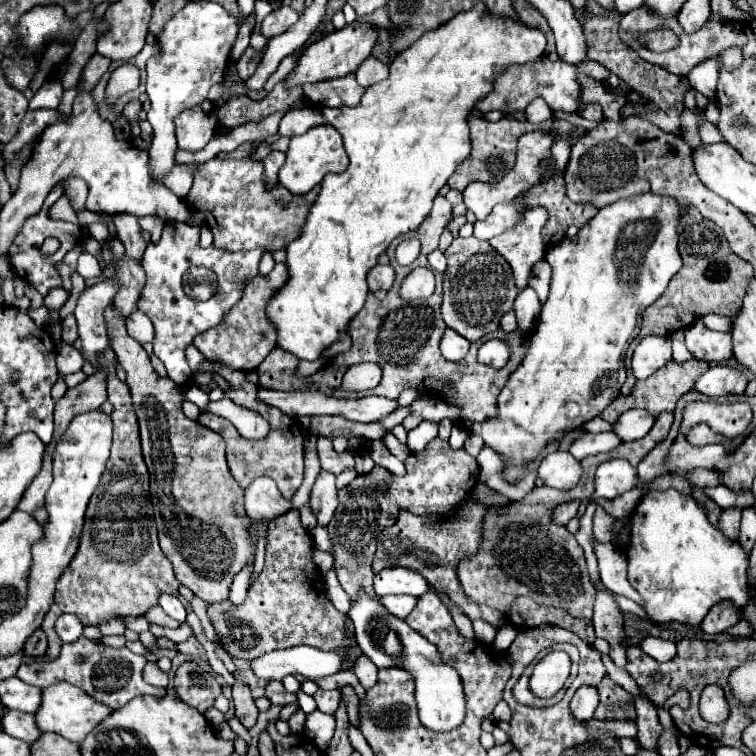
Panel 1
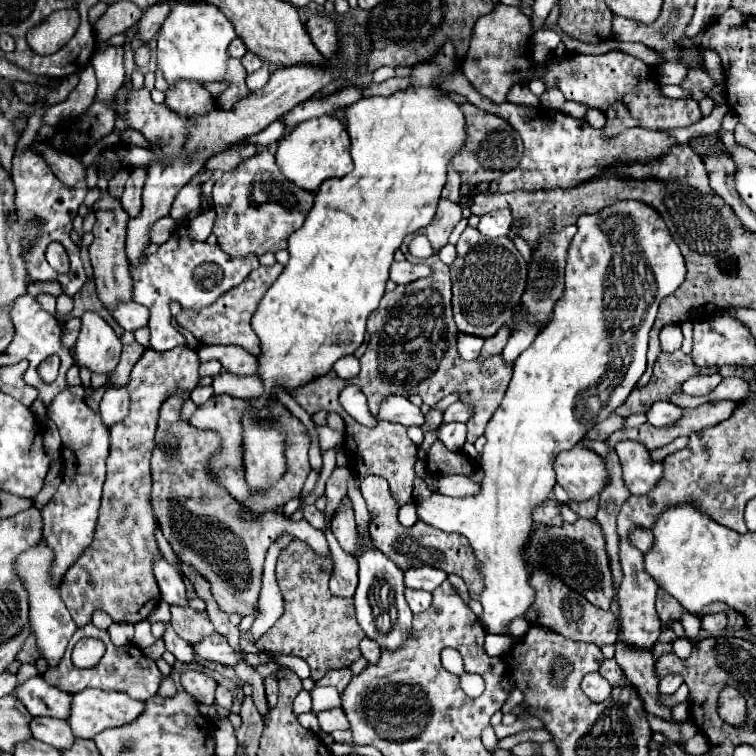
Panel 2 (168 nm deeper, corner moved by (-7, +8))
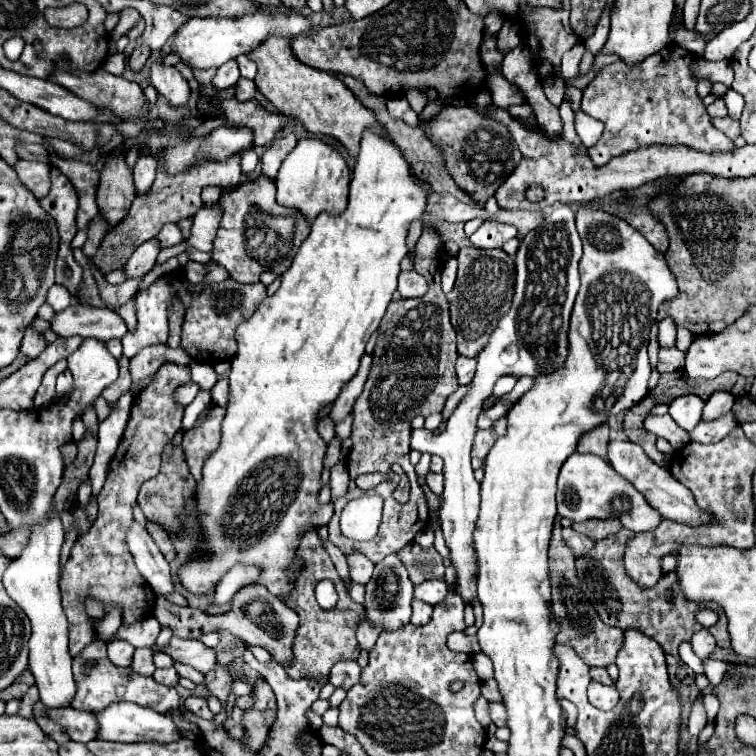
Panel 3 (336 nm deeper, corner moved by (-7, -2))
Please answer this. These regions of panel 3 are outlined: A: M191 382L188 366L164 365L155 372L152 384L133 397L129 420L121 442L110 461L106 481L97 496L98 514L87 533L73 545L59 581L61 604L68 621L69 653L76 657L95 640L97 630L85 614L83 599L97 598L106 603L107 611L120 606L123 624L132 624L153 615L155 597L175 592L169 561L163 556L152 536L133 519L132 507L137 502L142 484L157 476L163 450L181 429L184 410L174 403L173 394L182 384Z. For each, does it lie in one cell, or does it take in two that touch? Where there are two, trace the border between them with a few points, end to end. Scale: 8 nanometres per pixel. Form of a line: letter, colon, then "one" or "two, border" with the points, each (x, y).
A: two, border (133, 519), (124, 532), (124, 541), (139, 574), (156, 595)

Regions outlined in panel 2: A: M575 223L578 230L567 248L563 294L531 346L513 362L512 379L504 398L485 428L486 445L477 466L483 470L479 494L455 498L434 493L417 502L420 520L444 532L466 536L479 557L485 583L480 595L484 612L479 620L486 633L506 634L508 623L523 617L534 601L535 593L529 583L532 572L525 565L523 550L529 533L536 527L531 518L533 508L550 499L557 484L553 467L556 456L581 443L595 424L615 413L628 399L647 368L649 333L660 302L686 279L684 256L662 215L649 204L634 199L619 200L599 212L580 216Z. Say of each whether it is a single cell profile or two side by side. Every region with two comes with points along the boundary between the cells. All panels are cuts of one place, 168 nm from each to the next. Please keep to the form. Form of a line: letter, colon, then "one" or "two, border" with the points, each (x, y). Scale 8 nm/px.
A: one

